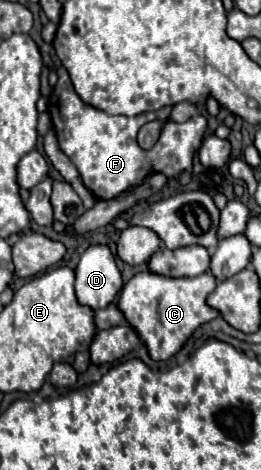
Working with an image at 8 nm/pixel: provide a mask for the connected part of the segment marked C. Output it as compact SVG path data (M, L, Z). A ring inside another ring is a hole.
M150 272L136 274L118 294L118 310L124 314L126 322L136 330L140 340L146 344L152 360L168 360L174 356L192 332L214 320L218 312L208 308L206 298L216 288L216 280L210 272L204 272L194 278L166 278Z

